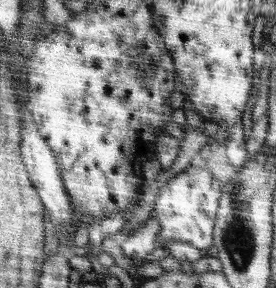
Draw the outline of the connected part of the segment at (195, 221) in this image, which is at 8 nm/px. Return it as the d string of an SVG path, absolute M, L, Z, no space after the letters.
M201 156L193 157L190 167L164 185L154 200L150 220L158 220L160 231L153 246L161 247L164 242L188 242L198 249L213 245L213 227L217 221L219 199L222 195L221 182L202 167Z

